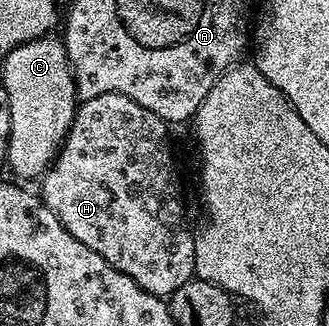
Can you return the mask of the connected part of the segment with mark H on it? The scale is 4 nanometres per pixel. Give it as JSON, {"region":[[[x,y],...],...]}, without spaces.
{"region":[[[103,94],[83,99],[76,107],[72,126],[68,130],[67,136],[64,137],[64,143],[60,145],[51,166],[44,171],[38,182],[40,197],[58,216],[58,220],[64,225],[66,232],[70,232],[70,236],[74,236],[74,240],[86,244],[86,248],[90,248],[90,252],[98,252],[98,256],[102,256],[102,260],[106,260],[106,264],[110,264],[118,272],[130,276],[130,280],[134,280],[134,284],[138,284],[146,292],[156,294],[163,299],[167,299],[168,295],[173,294],[178,288],[182,288],[182,284],[191,280],[196,272],[196,239],[193,231],[188,231],[188,226],[184,223],[184,202],[180,199],[180,178],[176,175],[176,158],[172,155],[172,142],[168,139],[168,130],[170,130],[169,123],[161,120],[154,112],[142,108],[142,104],[130,100],[130,96]]]}

